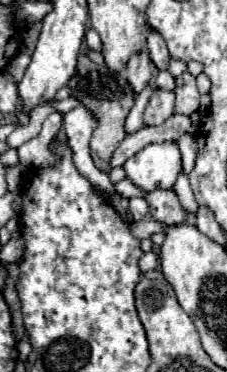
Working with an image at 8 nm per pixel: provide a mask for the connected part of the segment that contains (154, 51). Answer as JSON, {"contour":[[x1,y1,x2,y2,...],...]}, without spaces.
{"contour":[[151,30,149,36,147,36,147,54,149,54,149,58,153,60,153,64,155,64,159,70,167,70,171,58,169,58,165,40,161,38,161,34,159,34,157,30]]}

